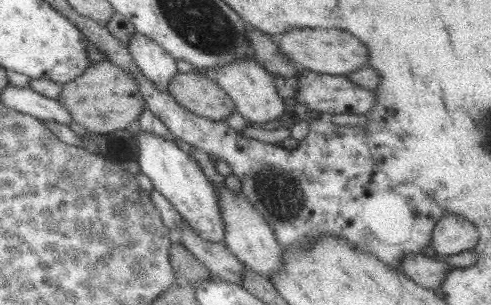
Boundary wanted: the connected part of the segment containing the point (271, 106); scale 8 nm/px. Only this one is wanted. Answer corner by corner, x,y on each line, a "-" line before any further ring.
238,59
221,67
208,70
208,77
212,79
234,103
235,112
247,124
263,124
278,119
284,110
284,102
276,95
276,88
272,83
272,74
262,68
255,59

